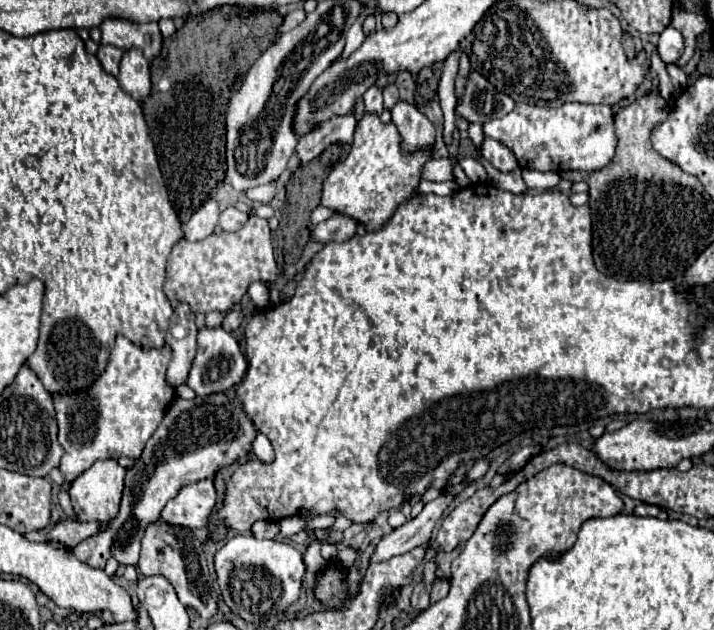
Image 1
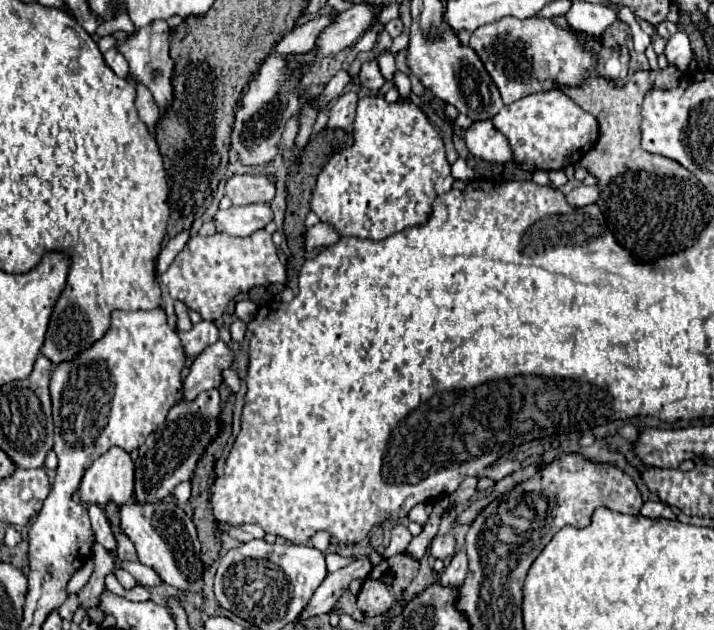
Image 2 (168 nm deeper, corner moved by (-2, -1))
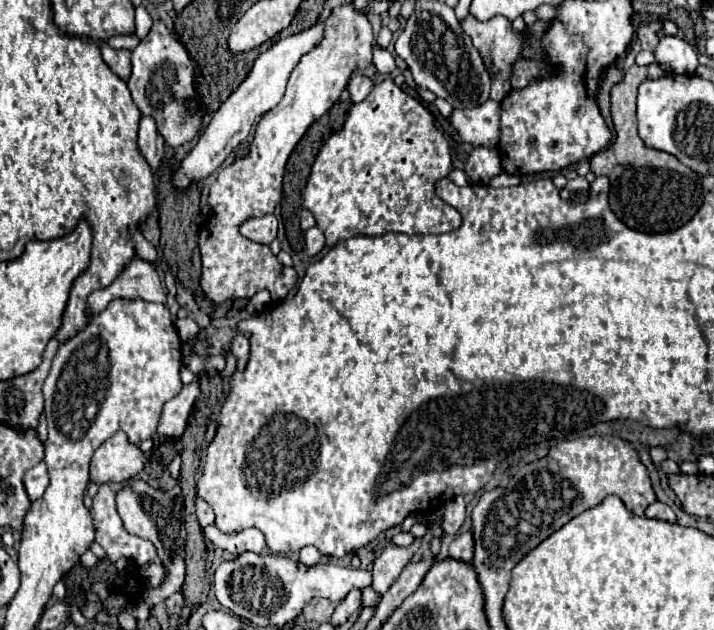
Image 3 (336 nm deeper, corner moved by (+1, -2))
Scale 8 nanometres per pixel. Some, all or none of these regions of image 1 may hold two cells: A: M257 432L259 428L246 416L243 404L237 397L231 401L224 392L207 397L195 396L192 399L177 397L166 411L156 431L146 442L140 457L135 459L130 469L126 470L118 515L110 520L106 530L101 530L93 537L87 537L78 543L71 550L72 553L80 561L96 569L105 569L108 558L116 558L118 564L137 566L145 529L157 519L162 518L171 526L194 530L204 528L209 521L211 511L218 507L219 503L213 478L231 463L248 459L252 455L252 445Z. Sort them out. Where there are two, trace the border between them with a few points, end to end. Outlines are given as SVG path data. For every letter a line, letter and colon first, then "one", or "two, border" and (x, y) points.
A: two, border (212, 479), (202, 478), (185, 484), (163, 506), (160, 513), (161, 517)

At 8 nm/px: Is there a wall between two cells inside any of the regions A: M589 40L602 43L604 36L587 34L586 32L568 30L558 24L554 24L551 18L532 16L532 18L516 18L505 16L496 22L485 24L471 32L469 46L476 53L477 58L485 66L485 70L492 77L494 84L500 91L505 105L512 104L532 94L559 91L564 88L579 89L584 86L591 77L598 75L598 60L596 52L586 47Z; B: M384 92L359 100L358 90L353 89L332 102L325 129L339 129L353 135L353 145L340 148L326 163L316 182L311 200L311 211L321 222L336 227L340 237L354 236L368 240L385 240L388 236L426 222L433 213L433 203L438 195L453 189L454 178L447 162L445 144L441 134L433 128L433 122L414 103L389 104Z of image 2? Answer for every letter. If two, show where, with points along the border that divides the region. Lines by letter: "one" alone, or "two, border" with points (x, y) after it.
A: one
B: two, border (359, 100), (355, 107), (352, 133)

